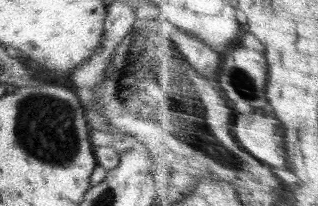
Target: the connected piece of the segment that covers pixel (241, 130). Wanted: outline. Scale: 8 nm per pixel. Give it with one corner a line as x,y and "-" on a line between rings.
257,110
254,114
237,114
235,135
256,158
273,167
288,168
286,130
278,118

